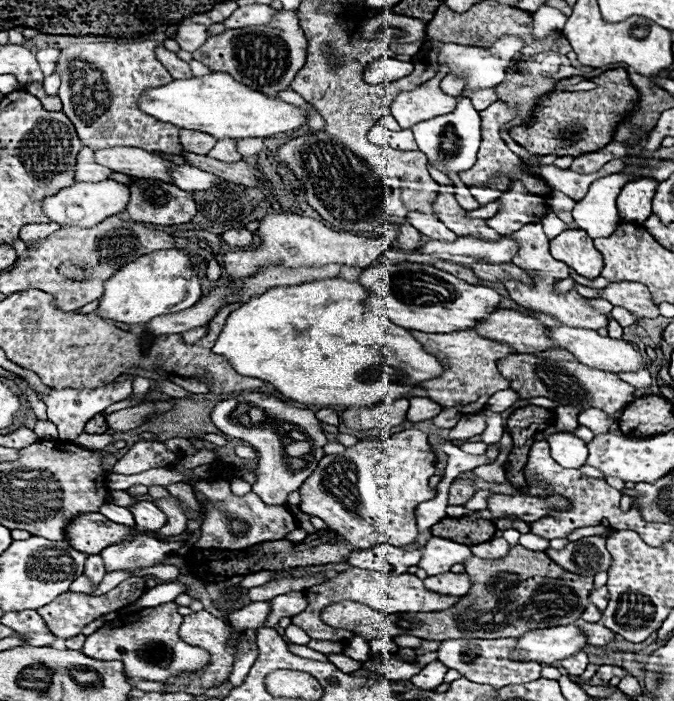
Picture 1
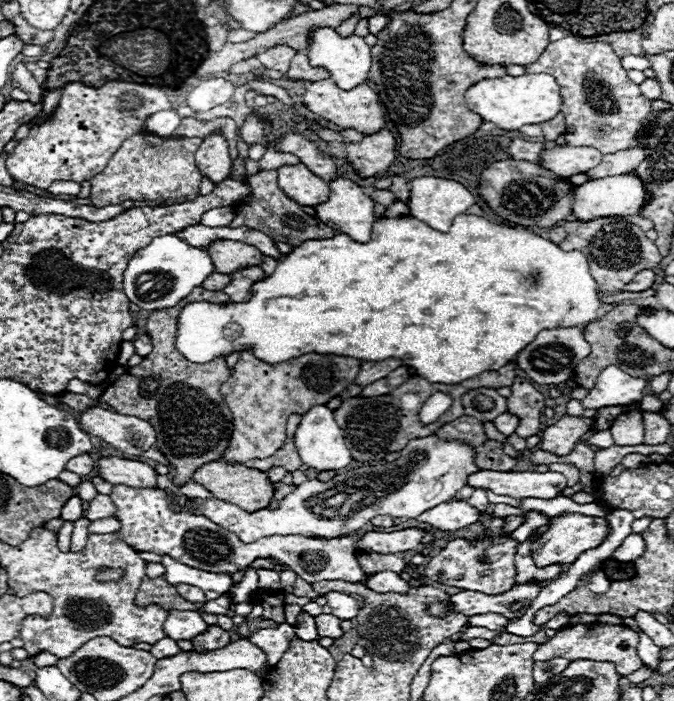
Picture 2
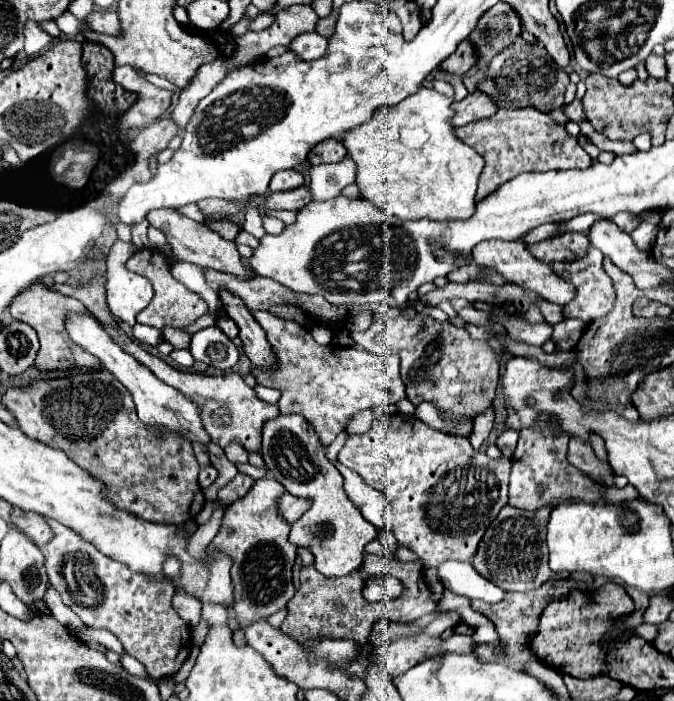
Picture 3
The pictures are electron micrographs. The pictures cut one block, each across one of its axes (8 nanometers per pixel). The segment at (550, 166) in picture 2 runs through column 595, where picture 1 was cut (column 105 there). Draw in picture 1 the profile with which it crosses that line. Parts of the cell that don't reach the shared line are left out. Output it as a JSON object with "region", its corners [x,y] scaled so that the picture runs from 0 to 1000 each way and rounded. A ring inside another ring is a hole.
{"region":[[[175,208],[175,211],[160,211],[160,214],[145,214],[139,217],[139,223],[145,234],[160,237],[166,245],[190,248],[199,254],[228,254],[228,257],[252,260],[249,240],[255,237],[255,231],[237,223],[228,223],[217,214]]]}

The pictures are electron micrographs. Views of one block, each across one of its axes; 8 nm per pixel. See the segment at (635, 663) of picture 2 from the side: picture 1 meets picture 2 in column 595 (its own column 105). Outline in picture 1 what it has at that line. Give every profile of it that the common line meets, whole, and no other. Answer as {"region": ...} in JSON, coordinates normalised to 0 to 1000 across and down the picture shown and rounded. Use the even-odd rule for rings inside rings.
{"region":[[[261,859],[237,862],[228,867],[214,867],[208,873],[193,873],[184,879],[175,879],[166,887],[157,887],[151,896],[145,896],[139,904],[134,904],[125,916],[122,930],[142,942],[178,942],[184,944],[184,959],[193,967],[214,967],[228,973],[246,973],[258,970],[267,961],[282,961],[306,950],[312,942],[306,927],[297,927],[294,922],[282,922],[270,916],[264,907],[267,890],[273,879],[264,873]]]}

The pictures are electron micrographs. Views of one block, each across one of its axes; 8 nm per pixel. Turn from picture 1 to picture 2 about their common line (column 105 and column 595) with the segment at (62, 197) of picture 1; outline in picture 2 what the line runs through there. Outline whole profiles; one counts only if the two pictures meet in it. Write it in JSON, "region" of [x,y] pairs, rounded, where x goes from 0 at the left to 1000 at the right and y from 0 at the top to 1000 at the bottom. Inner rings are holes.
{"region":[[[938,248],[872,257],[861,265],[852,265],[849,280],[852,280],[849,308],[858,317],[875,317],[884,311],[899,311],[899,308],[941,308],[941,305],[947,305],[953,291],[961,285],[961,274],[955,271],[953,260]]]}

